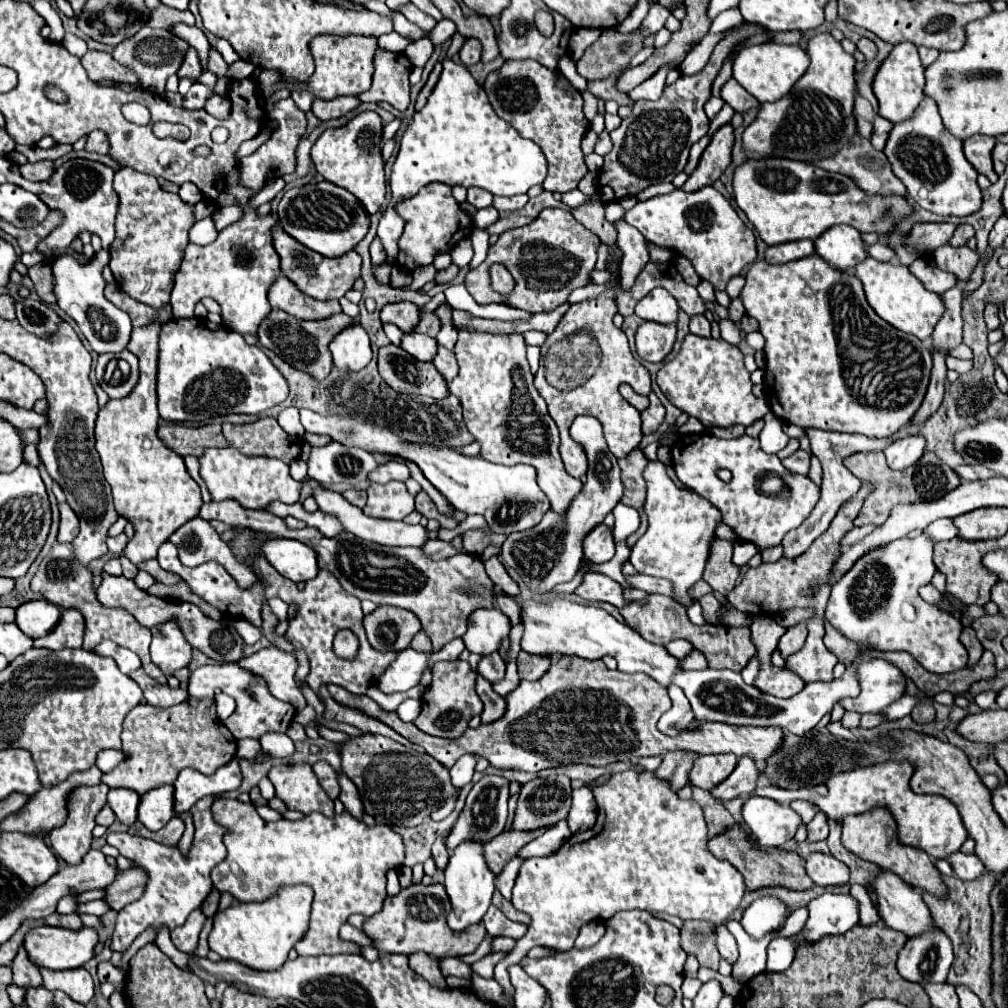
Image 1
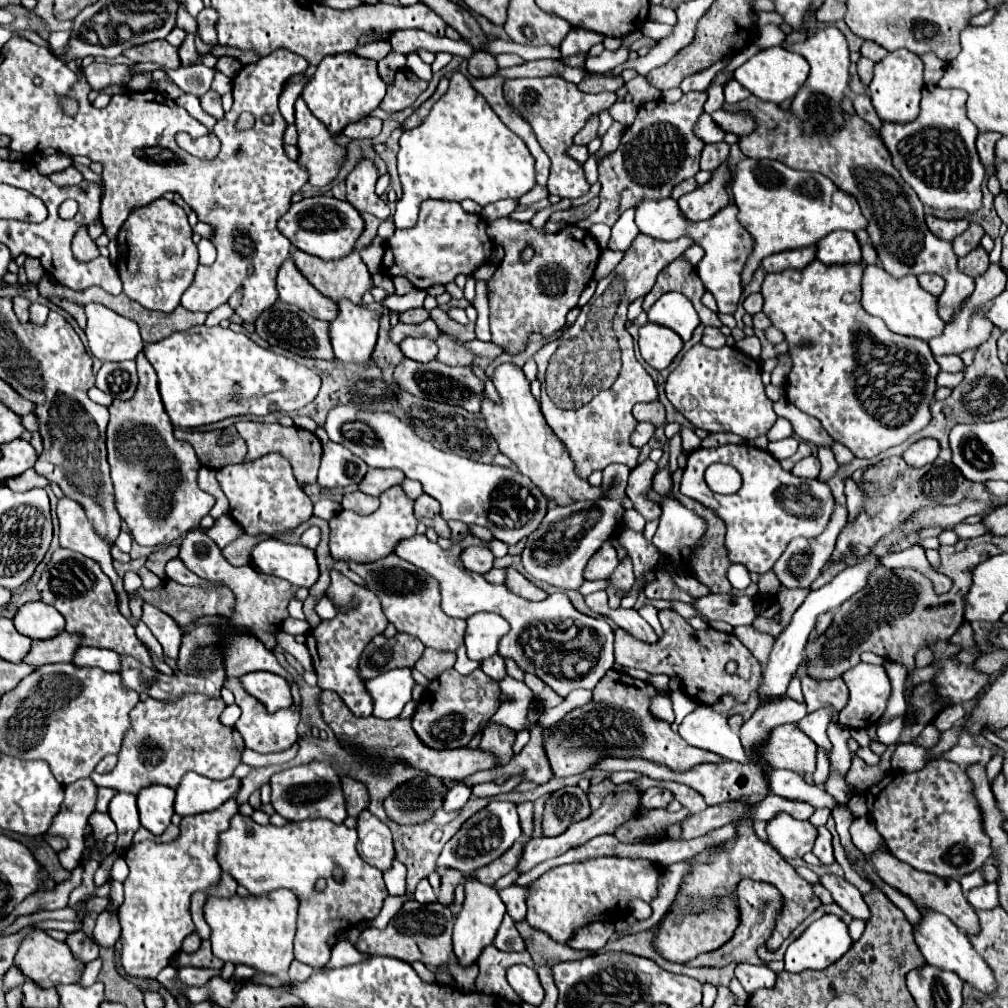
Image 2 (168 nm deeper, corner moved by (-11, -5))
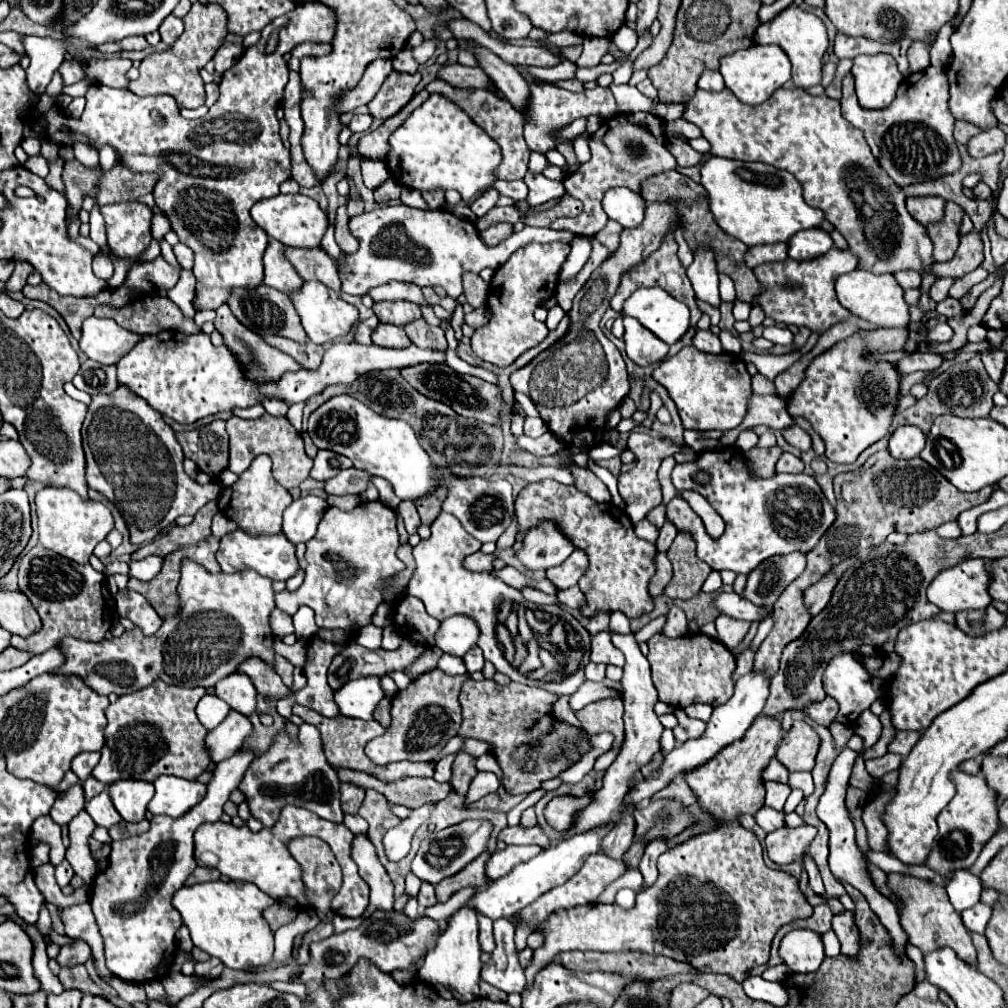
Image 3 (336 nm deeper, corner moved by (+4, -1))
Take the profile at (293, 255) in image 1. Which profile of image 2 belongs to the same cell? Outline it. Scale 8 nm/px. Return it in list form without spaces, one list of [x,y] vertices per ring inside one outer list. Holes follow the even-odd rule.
[[[294,250],[292,252],[292,260],[294,264],[298,266],[298,270],[302,272],[302,276],[320,292],[324,294],[326,298],[338,302],[340,298],[346,298],[354,304],[362,304],[362,296],[372,288],[372,276],[368,272],[368,266],[362,262],[360,254],[358,252],[352,252],[348,254],[346,258],[340,258],[340,260],[322,260],[318,256],[312,256],[312,254],[306,254],[306,252],[300,252],[300,250]]]

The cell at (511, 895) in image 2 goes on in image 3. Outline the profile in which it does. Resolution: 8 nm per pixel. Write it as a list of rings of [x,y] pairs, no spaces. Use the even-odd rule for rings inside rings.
[[[499,918],[493,922],[493,936],[497,946],[481,970],[481,978],[485,982],[489,982],[491,986],[507,994],[521,992],[527,986],[525,974],[513,944],[513,934],[515,934],[515,928],[507,918]]]

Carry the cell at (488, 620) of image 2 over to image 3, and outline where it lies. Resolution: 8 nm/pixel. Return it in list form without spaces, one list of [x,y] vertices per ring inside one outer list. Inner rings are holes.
[[[451,616],[441,622],[435,634],[435,646],[445,654],[463,656],[477,644],[477,624],[465,616]]]

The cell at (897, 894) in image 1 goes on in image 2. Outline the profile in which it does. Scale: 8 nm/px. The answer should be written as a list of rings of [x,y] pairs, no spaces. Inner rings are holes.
[[[928,908],[920,910],[920,922],[914,926],[914,940],[916,940],[916,944],[918,944],[922,956],[926,958],[928,964],[938,966],[942,970],[956,972],[964,982],[970,982],[972,986],[976,986],[982,992],[994,992],[996,990],[992,970],[976,954],[972,944],[968,942],[968,936],[964,932],[960,932],[958,926],[948,916],[940,914],[936,910],[928,910]]]

